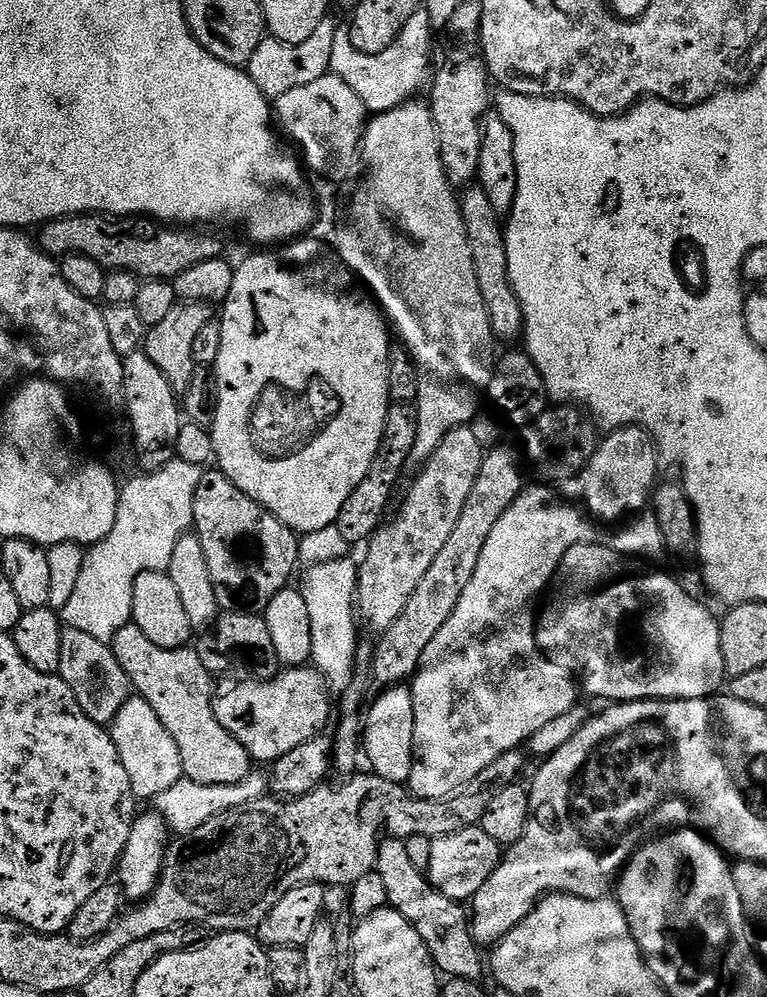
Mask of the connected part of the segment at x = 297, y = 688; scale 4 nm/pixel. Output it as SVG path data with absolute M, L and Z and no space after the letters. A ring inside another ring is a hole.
M288 666L269 680L245 679L245 684L236 684L224 693L213 695L214 718L230 730L238 742L248 751L253 761L271 765L273 760L290 754L302 742L321 735L328 719L334 716L334 696L328 691L326 678L311 666Z

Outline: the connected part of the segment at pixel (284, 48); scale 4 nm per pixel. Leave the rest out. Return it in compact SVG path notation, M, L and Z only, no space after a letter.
M326 18L320 22L318 29L302 43L284 44L269 36L264 38L246 65L248 76L262 90L264 96L275 100L289 90L316 82L331 71L329 64L334 50L334 34L338 31L337 24L331 20Z

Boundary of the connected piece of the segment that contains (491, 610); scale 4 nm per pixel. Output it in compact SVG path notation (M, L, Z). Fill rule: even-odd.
M635 426L618 428L614 432L607 433L597 443L596 452L590 458L590 462L573 480L563 481L558 490L552 486L529 488L512 503L510 510L506 510L506 514L502 514L502 518L498 518L498 526L494 526L494 530L490 530L490 538L486 538L486 546L482 546L482 554L478 558L478 567L474 569L474 578L470 578L466 590L462 590L462 598L458 598L458 606L454 606L454 614L450 614L450 618L446 618L442 630L438 630L438 634L434 634L434 639L430 641L430 646L426 646L426 650L422 654L422 662L418 666L416 675L410 681L412 701L414 702L414 754L412 755L410 778L406 787L412 795L427 800L444 800L447 796L456 795L460 789L466 786L466 782L470 782L470 778L482 774L482 770L486 770L486 766L490 766L490 762L494 762L494 758L502 758L502 754L527 745L528 739L534 734L538 734L538 730L542 730L542 726L546 726L553 718L566 714L566 710L570 710L577 704L577 681L569 672L547 660L536 644L536 625L538 623L536 596L542 595L544 587L547 584L549 587L553 583L562 558L576 544L589 546L601 544L604 550L619 552L621 556L629 558L656 556L659 552L665 551L662 530L658 530L658 522L652 513L652 490L658 483L656 464L658 465L656 443L652 441L652 435L649 432Z

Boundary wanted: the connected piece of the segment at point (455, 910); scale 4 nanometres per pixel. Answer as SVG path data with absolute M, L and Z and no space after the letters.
M381 839L378 858L376 859L376 872L382 874L382 882L386 886L388 907L394 909L398 914L402 914L402 918L406 918L406 922L410 922L410 926L414 926L414 930L418 930L422 942L426 942L426 950L432 955L433 964L445 977L480 980L483 977L483 972L485 975L486 956L485 953L484 956L480 953L483 952L481 945L477 944L472 937L472 925L465 905L459 900L446 898L446 894L442 894L428 881L427 875L420 872L418 866L414 866L414 861L410 859L403 840Z

